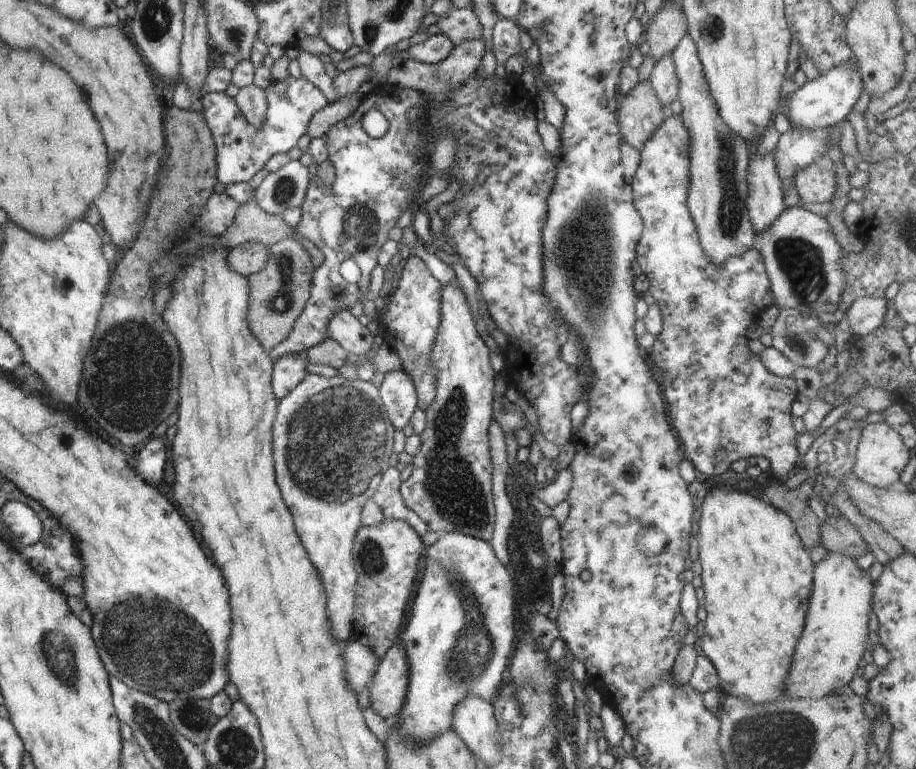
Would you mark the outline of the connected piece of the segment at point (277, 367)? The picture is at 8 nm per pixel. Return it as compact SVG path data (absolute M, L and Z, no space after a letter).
M288 353L273 364L271 383L278 401L292 392L306 378L307 362L302 354Z

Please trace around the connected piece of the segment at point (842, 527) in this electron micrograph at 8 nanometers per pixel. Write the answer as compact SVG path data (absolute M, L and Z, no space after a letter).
M842 515L821 522L819 528L820 543L832 553L840 553L856 560L870 551L869 544L866 544L858 529Z

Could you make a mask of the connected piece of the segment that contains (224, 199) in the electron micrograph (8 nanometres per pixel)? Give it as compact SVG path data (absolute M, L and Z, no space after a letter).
M212 193L203 212L198 216L198 231L209 235L223 235L234 222L239 204L228 196L228 193Z

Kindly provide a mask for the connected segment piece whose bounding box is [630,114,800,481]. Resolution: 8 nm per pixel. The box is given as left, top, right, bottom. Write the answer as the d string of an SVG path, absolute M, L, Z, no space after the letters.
M668 114L663 123L655 130L652 138L649 138L639 152L640 160L639 165L631 182L633 188L634 202L639 215L643 222L643 229L641 232L641 239L637 244L637 262L642 269L643 274L650 282L650 294L658 302L657 307L661 310L663 316L663 331L656 337L654 345L650 347L650 358L654 360L657 370L662 374L662 390L664 396L667 396L668 418L678 430L678 436L681 437L683 450L686 458L692 462L693 466L700 472L700 475L706 476L720 476L724 471L731 468L732 464L740 458L757 458L762 456L766 457L771 464L770 475L776 479L786 481L796 470L798 464L798 454L796 449L796 436L797 432L793 427L793 414L791 406L793 400L799 395L799 390L796 381L790 378L777 377L773 375L760 360L760 357L750 350L746 337L746 330L757 324L761 320L761 313L764 308L774 306L775 300L771 291L771 282L766 278L766 274L758 274L752 266L752 262L748 262L744 256L742 258L727 258L724 262L724 268L715 265L711 258L703 251L703 246L700 244L699 236L696 230L695 222L687 207L688 189L689 189L689 134L686 127L683 125L680 116L673 116Z

